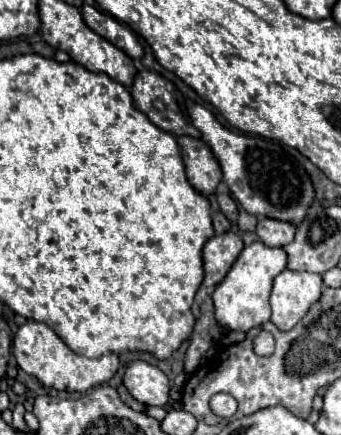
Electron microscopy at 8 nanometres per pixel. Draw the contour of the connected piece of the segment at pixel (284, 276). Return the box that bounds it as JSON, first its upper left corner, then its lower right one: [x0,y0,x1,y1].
[270,271,322,331]

